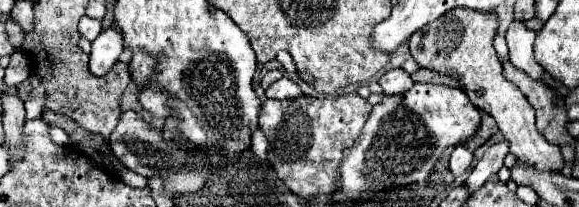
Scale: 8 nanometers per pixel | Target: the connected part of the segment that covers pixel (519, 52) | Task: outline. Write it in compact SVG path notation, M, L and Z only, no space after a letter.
M513 22L507 30L507 46L509 46L509 60L511 64L525 72L529 78L543 82L545 68L533 58L533 42L535 32L527 30L523 22Z

